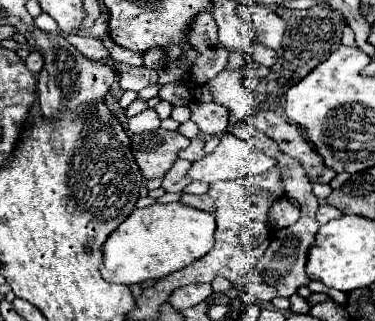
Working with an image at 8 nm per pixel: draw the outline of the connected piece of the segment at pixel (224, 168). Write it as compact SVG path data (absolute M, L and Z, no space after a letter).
M226 133L220 145L200 161L194 161L188 177L192 181L228 181L246 175L260 175L274 167L276 161L264 151L252 147L248 141Z

